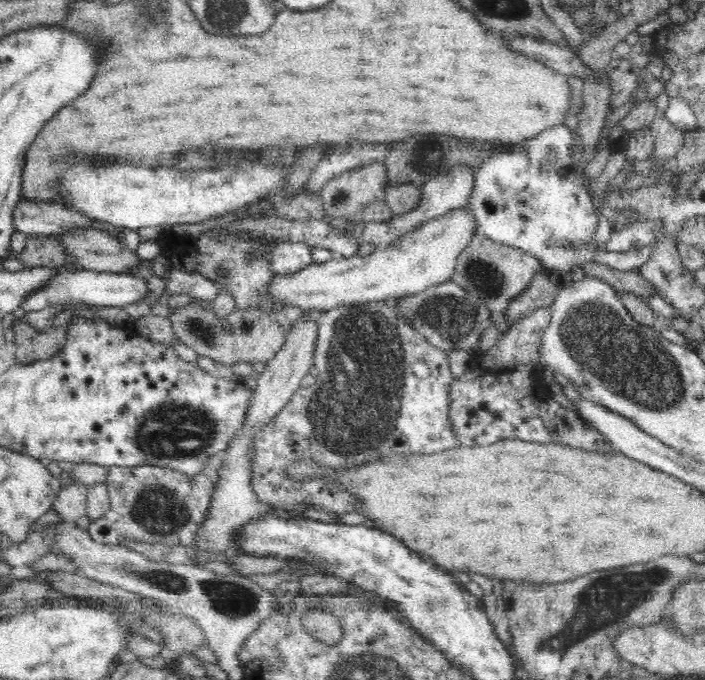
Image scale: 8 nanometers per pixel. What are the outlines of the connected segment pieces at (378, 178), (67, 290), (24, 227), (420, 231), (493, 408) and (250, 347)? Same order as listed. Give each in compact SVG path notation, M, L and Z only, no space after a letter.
M370 162L342 172L326 182L320 192L325 216L354 221L356 212L382 195L384 182L386 167L383 162Z
M70 264L58 267L58 274L52 278L50 284L32 292L21 305L22 310L28 312L43 310L48 306L71 306L77 303L95 306L123 307L134 304L148 296L148 281L132 274L114 274L110 272L94 272L82 268L71 268Z
M20 198L20 202L14 208L14 228L28 236L58 236L68 232L70 228L97 228L118 237L122 230L125 230L124 227L98 222L62 204L23 198Z
M455 208L453 211L427 220L388 246L376 247L369 255L356 254L348 258L335 255L324 264L312 262L294 274L273 275L268 289L270 289L270 295L275 302L280 301L285 306L296 306L304 311L326 312L342 305L397 300L400 297L416 294L426 288L446 282L454 274L458 255L470 244L474 234L478 233L477 226L474 213L464 208Z
M551 307L538 308L528 312L522 320L511 325L509 330L498 340L496 346L487 352L478 351L471 360L471 368L462 376L456 378L450 386L449 417L456 436L462 447L484 447L497 444L500 440L523 440L537 444L558 444L570 448L582 448L592 452L618 452L609 444L592 425L581 418L576 411L571 411L558 400L554 400L551 391L544 384L540 375L540 351L542 340L551 322Z
M191 300L188 306L179 307L167 318L178 342L190 347L199 357L208 357L224 365L238 361L266 363L286 342L286 332L271 312L237 309L221 318L208 305Z

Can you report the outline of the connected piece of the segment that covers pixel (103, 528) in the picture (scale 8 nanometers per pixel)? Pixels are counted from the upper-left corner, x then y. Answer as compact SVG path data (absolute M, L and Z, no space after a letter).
M224 451L210 456L204 470L196 476L151 464L108 467L105 483L110 506L100 520L89 524L87 531L91 539L100 544L119 545L128 538L144 544L180 544L190 549L200 526L209 515L210 496L214 492L214 486L218 484L218 470L222 468L224 460Z

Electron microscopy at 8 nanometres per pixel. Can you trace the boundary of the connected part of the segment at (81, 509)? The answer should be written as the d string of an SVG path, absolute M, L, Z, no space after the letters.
M80 482L62 486L53 509L63 521L76 523L76 520L87 514L87 485Z

